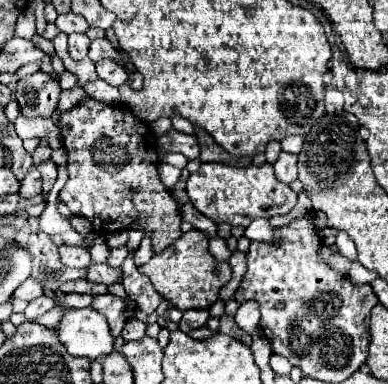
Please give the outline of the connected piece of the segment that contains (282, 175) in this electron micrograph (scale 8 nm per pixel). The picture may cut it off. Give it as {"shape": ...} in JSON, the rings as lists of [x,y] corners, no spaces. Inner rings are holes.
{"shape":[[[281,152],[277,162],[273,164],[275,168],[275,174],[281,182],[289,184],[291,180],[297,178],[297,156],[295,154],[289,154],[289,152]]]}

